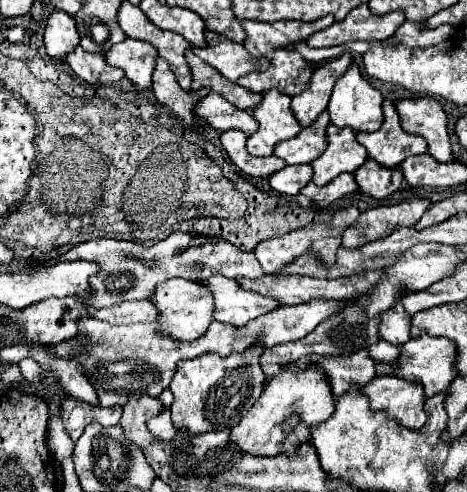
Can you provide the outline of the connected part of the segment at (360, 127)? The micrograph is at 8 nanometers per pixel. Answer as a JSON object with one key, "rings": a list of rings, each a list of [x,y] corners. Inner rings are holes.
{"rings":[[[352,63],[348,67],[348,71],[336,81],[336,87],[332,89],[332,97],[330,97],[330,103],[328,103],[328,109],[330,113],[330,123],[336,125],[336,127],[350,127],[354,129],[356,133],[358,131],[376,131],[380,129],[382,121],[384,121],[384,115],[382,115],[382,93],[372,87],[358,71],[358,65]]]}

